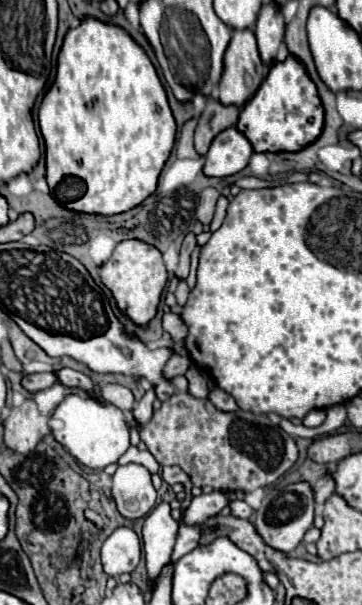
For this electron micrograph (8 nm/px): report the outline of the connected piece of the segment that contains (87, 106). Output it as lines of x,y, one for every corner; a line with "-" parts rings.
85,18
79,28
73,28
73,30
67,32
65,42
63,42
61,52
59,52
59,58
57,58
57,80
51,86
51,90
45,94
41,108
39,108
39,128
41,128
41,136
45,140
47,184
51,188
51,194
67,210
97,214
97,216
113,216
113,214
127,212
127,210
139,206
147,196
151,196
157,188
157,178
161,174
161,168
167,162
171,148
175,144
175,120
173,120
173,114
171,114
171,108
169,108
169,102
167,102
167,94
161,86
161,80
159,80
151,60
147,58
143,48
123,28
99,22
95,18

